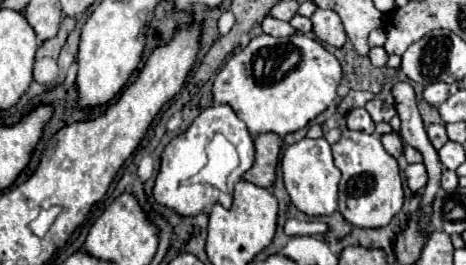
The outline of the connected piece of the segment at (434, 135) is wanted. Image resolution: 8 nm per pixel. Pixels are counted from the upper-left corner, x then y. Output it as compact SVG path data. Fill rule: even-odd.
M430 124L430 126L426 128L426 132L428 132L428 138L430 138L430 142L432 142L432 146L434 146L436 150L440 150L440 148L448 142L444 124Z

